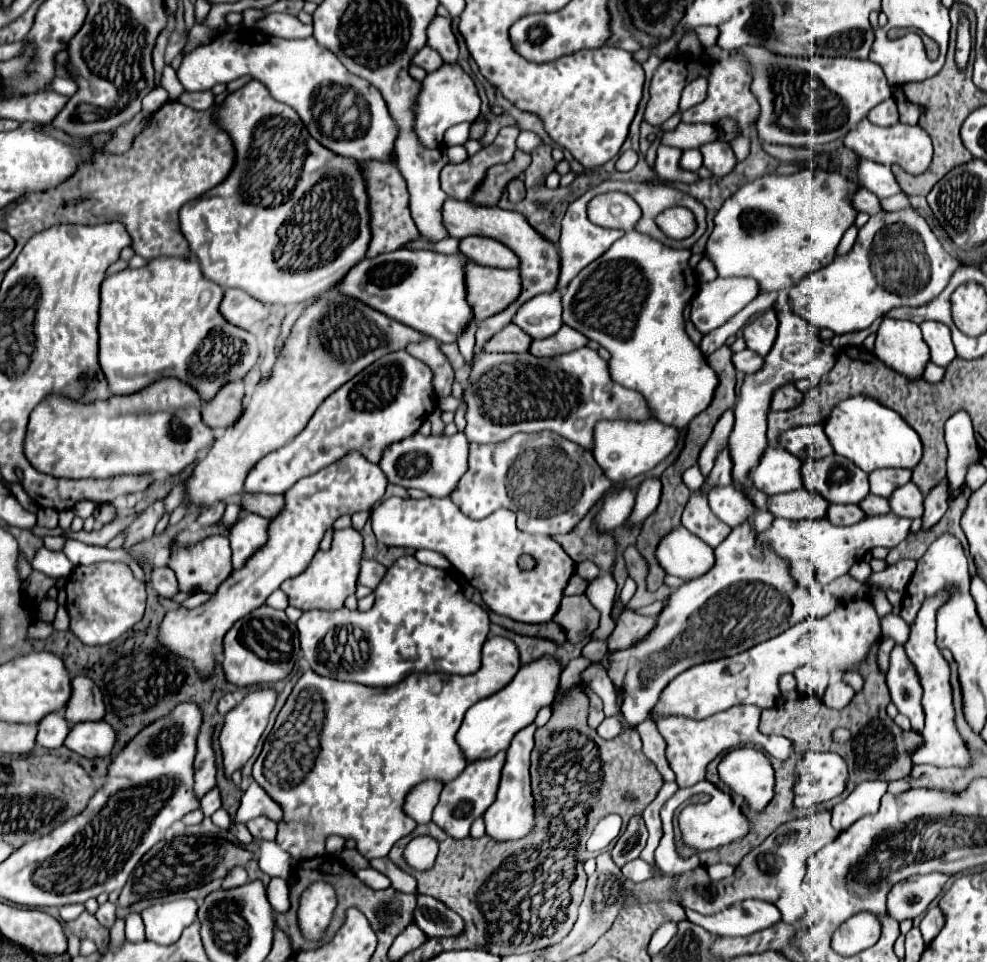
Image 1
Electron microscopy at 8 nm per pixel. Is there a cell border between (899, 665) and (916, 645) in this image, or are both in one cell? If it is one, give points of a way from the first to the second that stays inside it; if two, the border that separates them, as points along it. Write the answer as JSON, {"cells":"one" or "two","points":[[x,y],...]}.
{"cells":"two","points":[[904,645],[908,659],[915,665],[921,686],[923,686],[922,707],[925,711],[925,728],[920,733]]}

